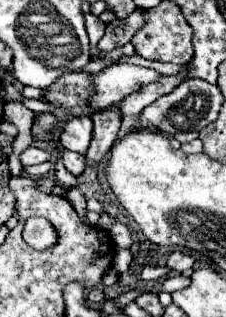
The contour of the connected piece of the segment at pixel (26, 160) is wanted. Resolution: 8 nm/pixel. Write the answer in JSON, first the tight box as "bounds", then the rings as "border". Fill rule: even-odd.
{"bounds":[20,146,50,166],"border":[[[30,146],[30,148],[26,148],[26,150],[22,152],[20,160],[22,160],[22,166],[32,166],[32,164],[42,164],[42,162],[50,160],[50,154],[48,154],[46,150],[42,150],[42,148]]]}

